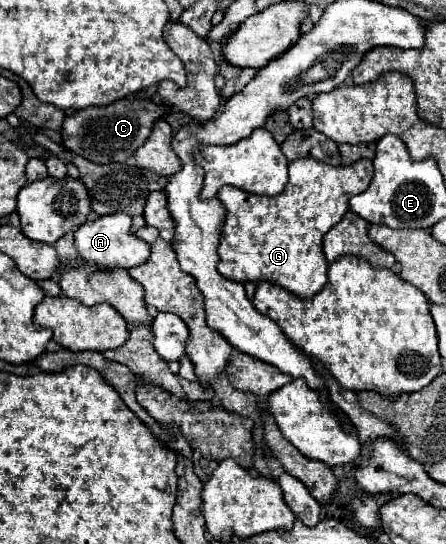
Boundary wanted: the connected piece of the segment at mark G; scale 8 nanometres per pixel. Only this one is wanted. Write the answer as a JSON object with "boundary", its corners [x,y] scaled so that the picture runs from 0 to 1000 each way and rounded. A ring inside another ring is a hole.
{"boundary":[[[691,289],[691,292],[664,292],[646,303],[646,336],[637,351],[619,362],[565,358],[565,355],[538,351],[534,344],[502,340],[489,351],[489,366],[507,384],[507,403],[502,403],[502,417],[493,421],[493,450],[489,450],[493,506],[538,520],[605,517],[655,535],[668,546],[704,546],[709,535],[717,535],[735,517],[735,506],[731,506],[735,480],[722,465],[722,436],[731,432],[735,421],[744,421],[758,410],[758,403],[771,399],[771,392],[780,388],[785,362],[798,355],[812,355],[830,340],[834,322],[839,322],[839,311],[830,292],[807,292],[789,303],[749,307]]]}

